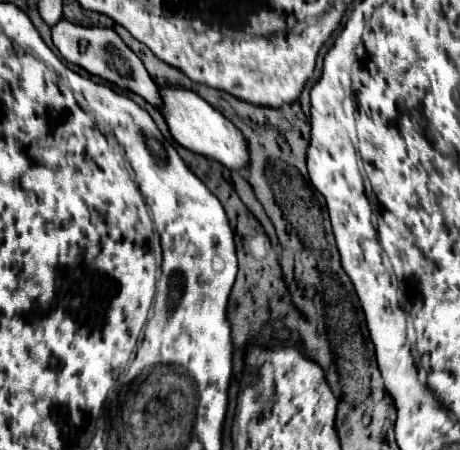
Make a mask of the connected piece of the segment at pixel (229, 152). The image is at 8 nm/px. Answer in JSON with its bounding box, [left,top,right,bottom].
[160,89,248,171]

